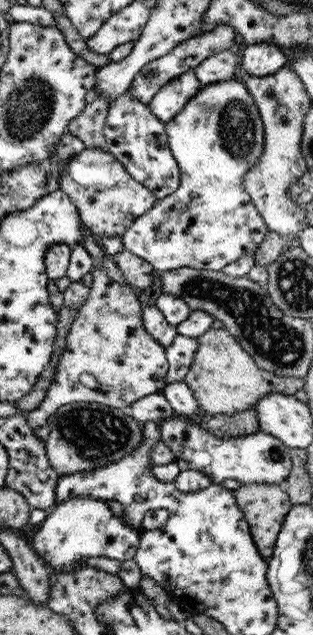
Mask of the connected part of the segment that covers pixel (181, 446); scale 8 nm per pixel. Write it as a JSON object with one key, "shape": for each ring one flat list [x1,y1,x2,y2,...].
{"shape":[[172,416,158,423,161,441,174,454,175,464,180,471,196,470,210,476,212,483,222,484,224,480,235,479,241,484,274,483,287,479,292,469,290,448,280,439,263,431,247,436,220,438,200,428,197,420]]}

